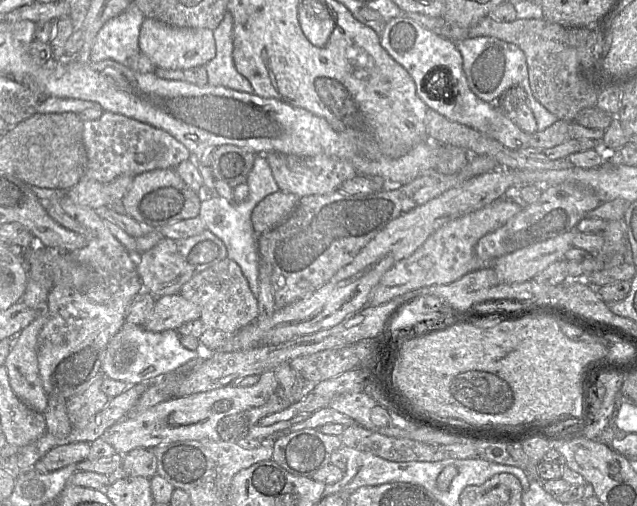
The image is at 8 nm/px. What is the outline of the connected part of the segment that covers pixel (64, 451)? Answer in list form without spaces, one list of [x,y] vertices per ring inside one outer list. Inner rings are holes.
[[[75,442],[57,446],[38,460],[34,468],[38,472],[52,472],[86,460],[89,451],[90,443],[88,442]]]

